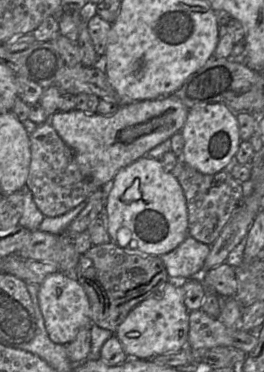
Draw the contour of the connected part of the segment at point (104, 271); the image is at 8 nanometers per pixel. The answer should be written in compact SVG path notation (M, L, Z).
M110 242L93 245L81 255L76 280L89 299L92 324L115 332L137 304L160 292L169 276L161 257L129 254Z

